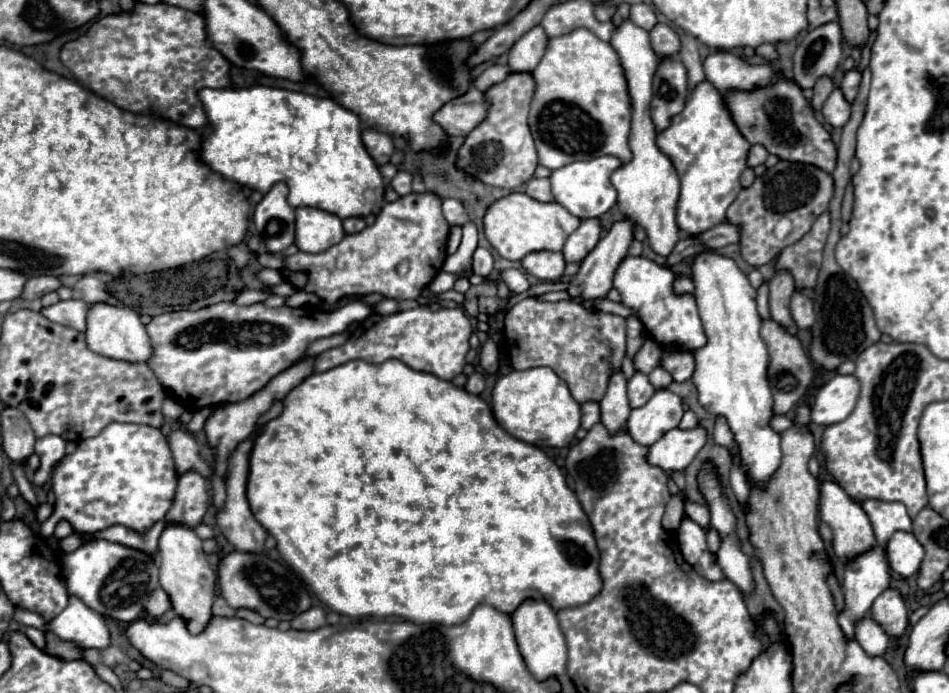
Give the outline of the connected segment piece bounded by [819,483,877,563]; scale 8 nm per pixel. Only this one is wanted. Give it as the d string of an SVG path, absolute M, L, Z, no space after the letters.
M823 483L821 485L821 501L819 501L819 519L829 523L833 529L833 549L835 555L843 561L849 563L851 557L857 557L859 553L867 553L867 549L873 549L877 545L875 533L871 527L869 517L861 509L861 505L851 499L839 485L835 483Z

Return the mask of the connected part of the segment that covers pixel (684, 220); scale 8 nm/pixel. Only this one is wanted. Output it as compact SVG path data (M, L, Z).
M707 81L699 83L685 103L685 109L673 117L669 129L657 135L657 147L671 159L681 181L677 201L677 225L689 235L699 235L727 221L727 209L741 191L739 177L747 167L749 143L741 137L719 91Z

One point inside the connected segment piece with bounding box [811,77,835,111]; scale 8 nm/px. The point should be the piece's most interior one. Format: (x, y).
(824, 86)

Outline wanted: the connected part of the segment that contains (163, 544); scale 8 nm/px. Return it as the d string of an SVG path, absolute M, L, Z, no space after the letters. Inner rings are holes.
M181 525L167 527L159 539L159 555L159 583L171 597L173 611L177 613L177 617L183 617L187 621L189 633L201 633L207 627L207 621L211 621L213 617L213 601L217 595L217 575L207 563L207 555L201 549L201 539L195 535L193 529Z

